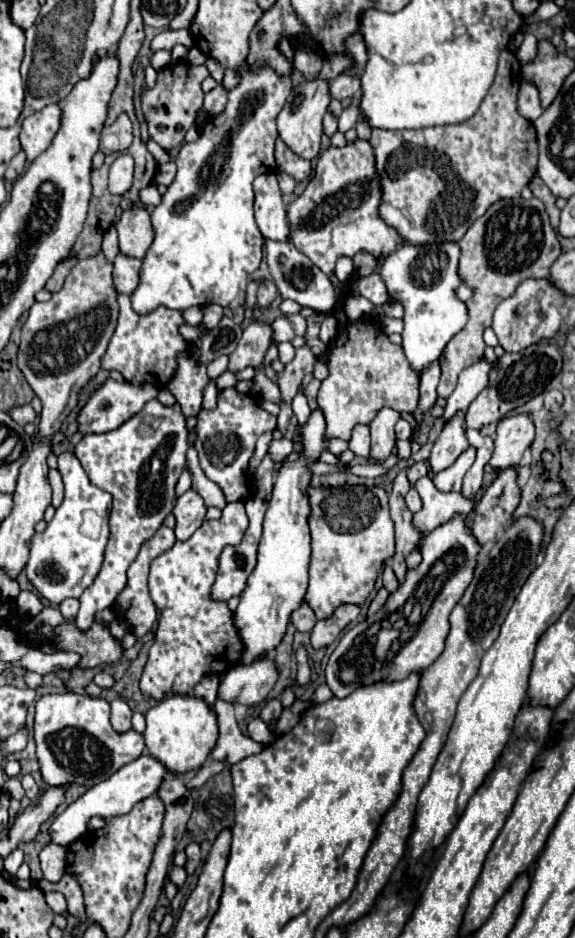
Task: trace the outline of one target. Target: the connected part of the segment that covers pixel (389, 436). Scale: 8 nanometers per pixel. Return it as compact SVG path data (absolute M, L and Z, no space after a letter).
M384 408L376 414L376 418L368 424L370 426L370 456L368 462L380 462L392 454L396 436L394 436L394 424L398 422L400 414L392 408Z

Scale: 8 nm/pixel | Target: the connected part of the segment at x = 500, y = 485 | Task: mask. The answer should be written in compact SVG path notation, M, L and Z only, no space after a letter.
M514 468L502 470L474 508L470 530L478 544L486 544L504 530L508 518L512 518L512 510L516 510L518 500L520 488L516 484Z

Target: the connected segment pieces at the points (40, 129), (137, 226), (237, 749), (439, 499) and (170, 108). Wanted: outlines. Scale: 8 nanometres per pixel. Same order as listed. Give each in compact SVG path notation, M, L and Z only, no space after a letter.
M50 104L38 114L24 118L20 144L22 144L22 150L26 152L26 166L50 146L52 138L60 130L60 116L62 116L60 106Z
M142 208L124 210L120 220L114 224L114 228L118 232L120 254L132 256L132 258L144 258L154 238L150 212Z
M216 700L216 716L218 716L218 726L220 726L220 736L212 750L214 760L226 762L226 764L236 764L242 758L258 754L264 748L258 742L250 740L248 736L242 736L238 724L236 724L232 704L228 704L224 700Z
M428 476L418 478L414 488L422 498L422 508L412 516L412 524L424 534L446 524L456 514L470 514L474 508L472 498L464 498L460 492L440 492Z
M178 60L158 72L156 84L152 88L146 88L146 86L142 88L142 94L140 94L142 112L144 112L144 120L148 122L150 138L156 144L160 144L166 150L172 150L184 142L184 134L194 126L196 114L202 108L204 92L200 84L206 76L208 76L208 68L204 64L192 66L188 60Z

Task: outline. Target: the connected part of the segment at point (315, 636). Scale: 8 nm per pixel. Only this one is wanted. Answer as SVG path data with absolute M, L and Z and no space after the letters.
M344 604L340 608L334 610L334 614L330 618L324 618L324 620L318 620L314 630L312 630L312 648L320 650L320 648L326 648L328 644L336 642L342 634L342 630L356 620L360 608L354 606L354 604Z

